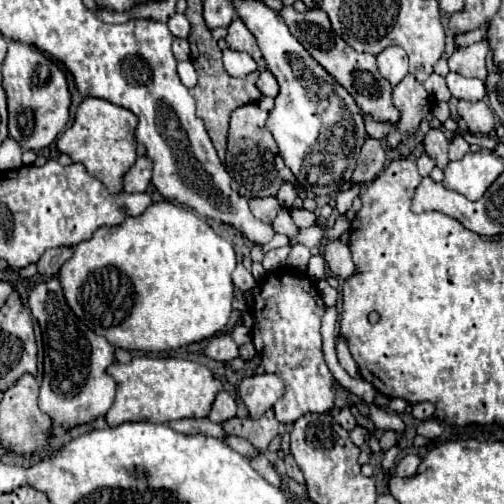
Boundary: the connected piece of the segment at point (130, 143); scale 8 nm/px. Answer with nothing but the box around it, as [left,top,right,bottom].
[57,98,137,194]

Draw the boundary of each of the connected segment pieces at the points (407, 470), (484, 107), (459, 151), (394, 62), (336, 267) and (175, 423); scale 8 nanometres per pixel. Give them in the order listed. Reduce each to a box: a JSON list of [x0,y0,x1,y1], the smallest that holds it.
[[395,454,421,478],[457,100,495,134],[449,132,469,160],[377,46,409,86],[323,240,355,280],[171,418,225,438]]

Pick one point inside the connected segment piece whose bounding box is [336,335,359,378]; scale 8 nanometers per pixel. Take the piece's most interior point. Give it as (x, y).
(346, 360)

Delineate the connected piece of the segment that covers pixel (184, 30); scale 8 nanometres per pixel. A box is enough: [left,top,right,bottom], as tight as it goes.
[167,14,191,38]

